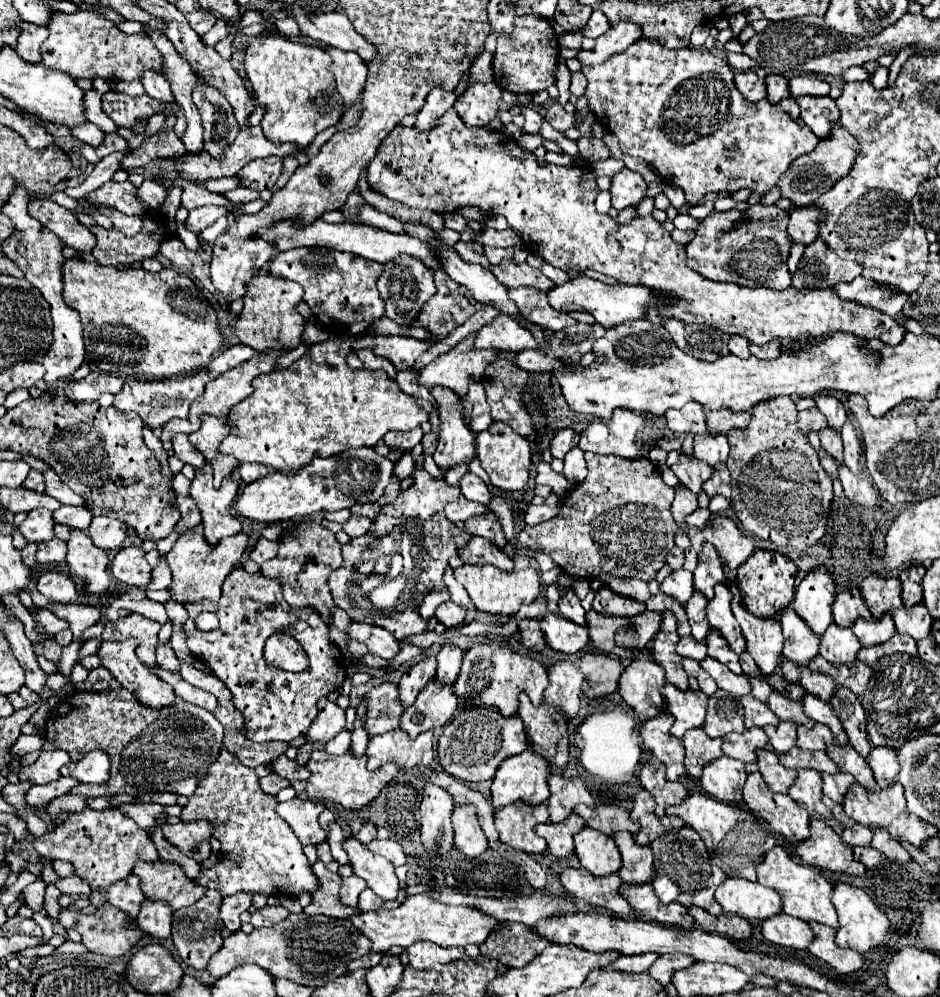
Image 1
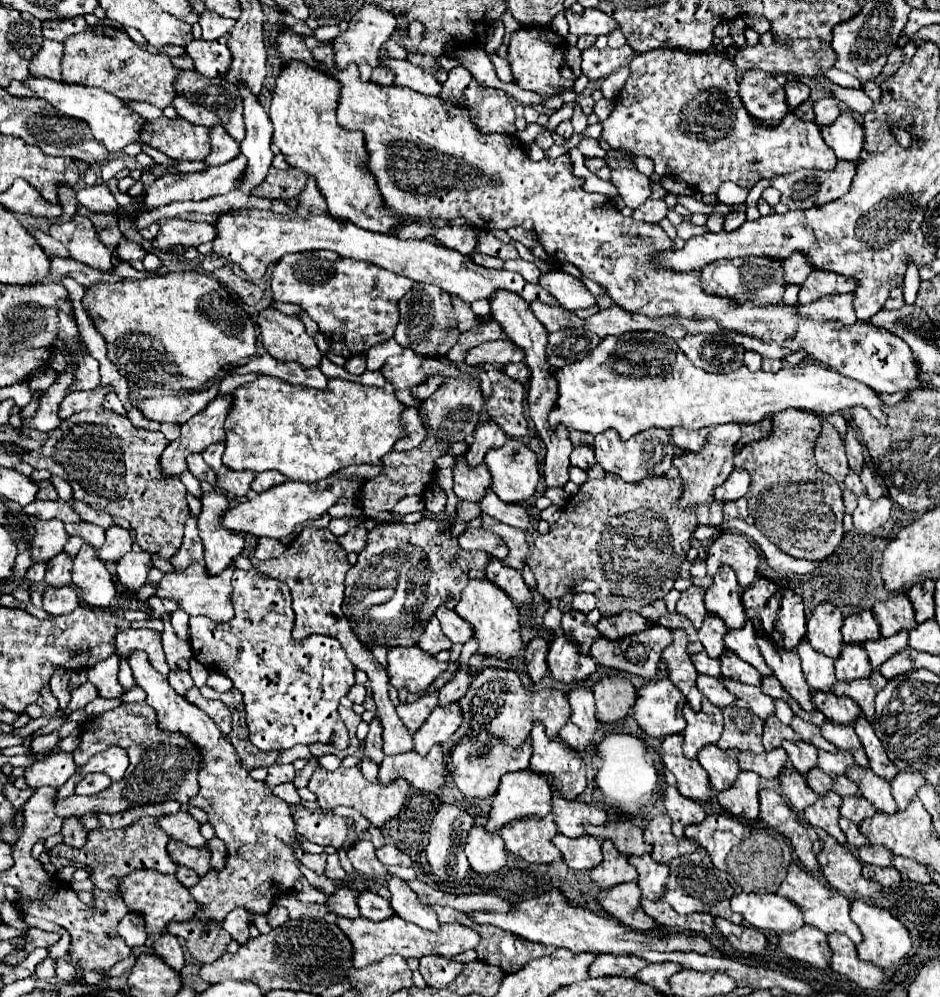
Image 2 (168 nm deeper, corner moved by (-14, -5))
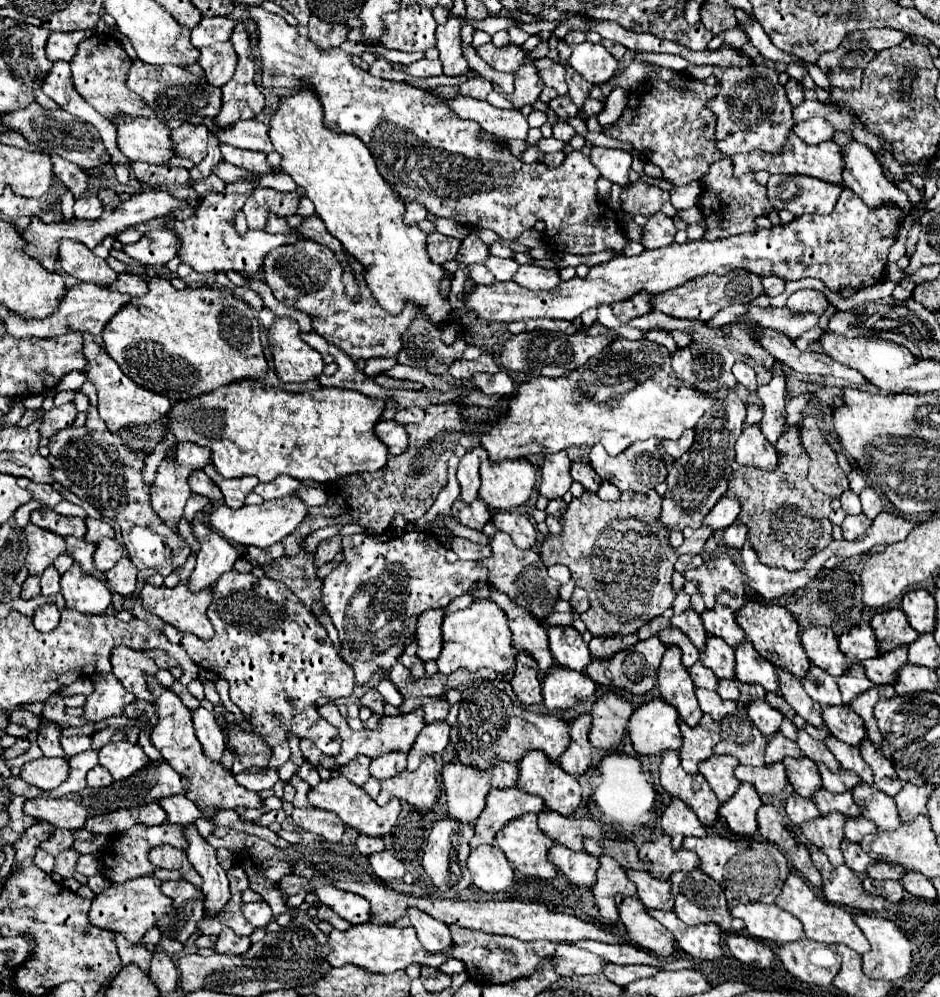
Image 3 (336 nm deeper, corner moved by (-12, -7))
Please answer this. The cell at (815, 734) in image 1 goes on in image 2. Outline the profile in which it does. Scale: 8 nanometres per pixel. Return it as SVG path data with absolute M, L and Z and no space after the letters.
M819 750L819 768L825 774L845 774L845 770L853 764L855 764L853 756L847 754L845 750L837 750L835 754L827 754Z

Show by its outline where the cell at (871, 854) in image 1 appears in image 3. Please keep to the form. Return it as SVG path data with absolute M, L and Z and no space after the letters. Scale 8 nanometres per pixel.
M867 878L863 884L871 894L879 894L891 902L899 902L903 898L903 886L897 880L871 880L871 878Z

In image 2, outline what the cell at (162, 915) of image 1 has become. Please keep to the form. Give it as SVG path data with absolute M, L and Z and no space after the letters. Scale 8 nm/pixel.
M161 934L157 940L155 940L155 954L165 962L165 964L169 964L173 970L177 970L177 972L181 972L181 968L183 968L183 950L181 950L181 946L179 946L179 942L177 942L177 938L175 936L171 936L171 934Z

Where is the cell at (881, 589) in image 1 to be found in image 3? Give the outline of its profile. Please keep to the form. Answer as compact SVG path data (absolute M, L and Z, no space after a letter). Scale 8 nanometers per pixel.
M899 608L877 612L869 624L875 632L875 638L879 642L881 652L889 652L897 646L911 644L919 636L919 632L909 626L907 616Z

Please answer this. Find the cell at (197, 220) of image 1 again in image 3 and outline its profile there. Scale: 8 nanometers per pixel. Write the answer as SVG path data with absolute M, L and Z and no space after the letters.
M159 228L145 232L139 242L123 246L123 252L127 252L131 258L143 264L161 266L167 264L177 254L177 248L181 248L179 236L175 236L175 232L167 228Z

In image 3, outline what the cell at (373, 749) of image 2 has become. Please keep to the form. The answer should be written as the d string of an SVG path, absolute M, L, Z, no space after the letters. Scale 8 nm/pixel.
M357 756L341 768L341 774L345 774L345 778L349 778L353 784L363 786L369 778L369 764L371 764L369 756Z

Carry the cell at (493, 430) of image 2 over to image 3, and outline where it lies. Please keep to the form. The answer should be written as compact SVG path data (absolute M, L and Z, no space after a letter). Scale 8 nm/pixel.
M475 446L469 454L465 454L459 462L457 468L457 480L461 486L461 500L463 502L471 502L475 500L477 492L479 492L479 464L483 460L487 460L487 452L481 446Z

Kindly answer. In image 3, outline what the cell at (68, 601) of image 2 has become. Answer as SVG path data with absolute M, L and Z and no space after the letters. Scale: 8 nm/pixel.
M53 602L43 604L43 606L35 612L35 616L33 616L35 628L41 630L41 632L51 632L51 630L57 628L57 624L59 624L59 616L61 616L61 614L59 614L57 604L53 604Z

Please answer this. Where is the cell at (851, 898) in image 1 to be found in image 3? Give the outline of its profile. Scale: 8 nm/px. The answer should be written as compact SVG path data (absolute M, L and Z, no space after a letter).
M855 914L855 924L867 936L871 950L863 956L863 972L871 978L897 980L911 970L911 942L891 922L871 914Z

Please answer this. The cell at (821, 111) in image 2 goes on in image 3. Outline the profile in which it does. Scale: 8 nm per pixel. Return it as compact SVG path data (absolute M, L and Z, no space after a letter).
M811 118L807 122L801 122L797 124L795 128L795 134L805 140L807 144L819 144L819 142L825 142L825 140L831 140L833 136L833 126L825 120L825 118Z

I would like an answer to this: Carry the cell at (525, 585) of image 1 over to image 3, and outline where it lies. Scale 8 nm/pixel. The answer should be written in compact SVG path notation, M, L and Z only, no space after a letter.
M475 600L465 610L447 614L443 620L443 650L437 658L439 672L451 674L453 670L467 668L479 670L483 666L495 672L509 672L515 668L515 648L511 642L511 632L507 626L505 612L491 600Z

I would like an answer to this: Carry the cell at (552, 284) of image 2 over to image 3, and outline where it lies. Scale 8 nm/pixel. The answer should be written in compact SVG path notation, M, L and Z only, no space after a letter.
M531 264L521 266L517 270L517 274L513 276L513 280L527 290L553 290L553 288L557 288L557 284L561 284L557 270L531 266Z

